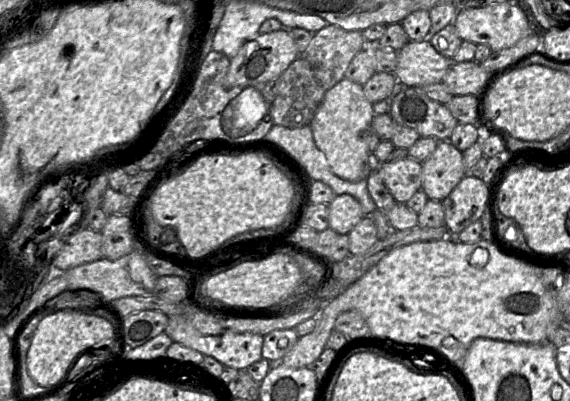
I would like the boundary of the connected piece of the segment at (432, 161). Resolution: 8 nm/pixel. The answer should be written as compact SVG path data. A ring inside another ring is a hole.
M439 141L435 151L422 163L421 190L429 200L442 201L467 174L462 152L449 141Z

